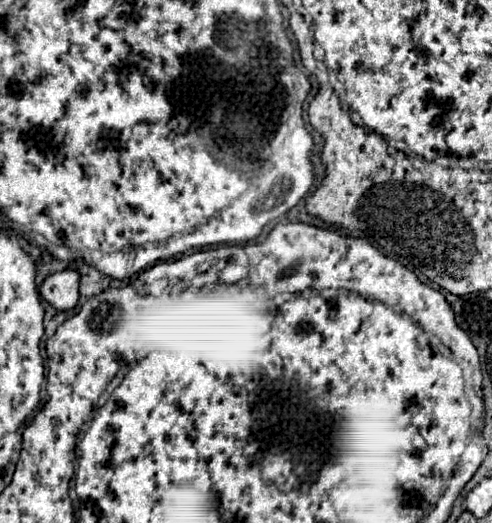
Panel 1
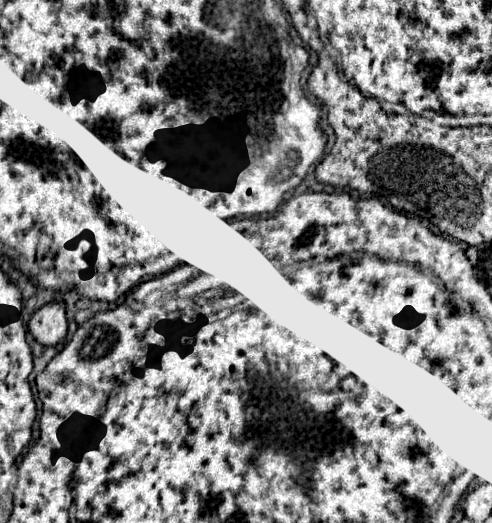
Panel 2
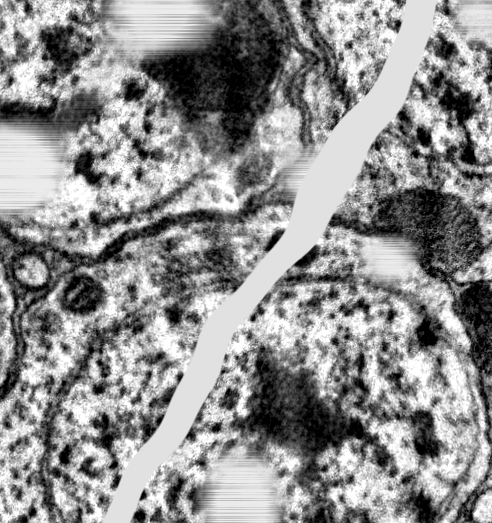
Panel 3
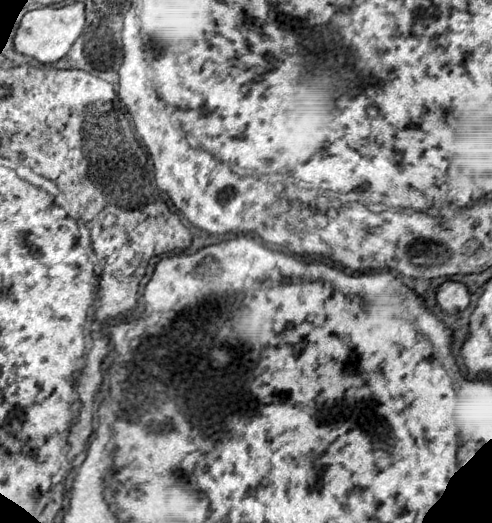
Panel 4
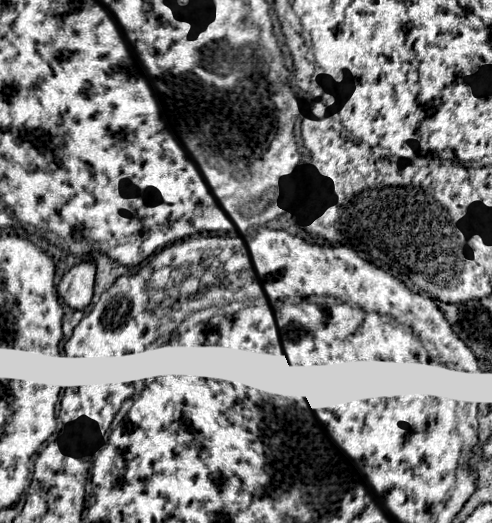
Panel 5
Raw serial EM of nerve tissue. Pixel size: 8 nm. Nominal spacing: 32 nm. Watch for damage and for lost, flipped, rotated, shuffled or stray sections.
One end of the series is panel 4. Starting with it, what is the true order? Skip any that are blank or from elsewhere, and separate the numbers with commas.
4, 3, 2, 1, 5

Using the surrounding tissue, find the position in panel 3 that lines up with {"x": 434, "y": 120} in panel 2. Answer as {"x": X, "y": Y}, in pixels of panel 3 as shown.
{"x": 459, "y": 165}

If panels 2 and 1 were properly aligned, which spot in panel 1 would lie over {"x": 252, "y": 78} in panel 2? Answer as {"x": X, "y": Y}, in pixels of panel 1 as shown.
{"x": 255, "y": 102}

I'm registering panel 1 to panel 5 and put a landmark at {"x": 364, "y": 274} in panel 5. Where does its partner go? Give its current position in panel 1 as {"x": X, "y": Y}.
{"x": 375, "y": 267}

